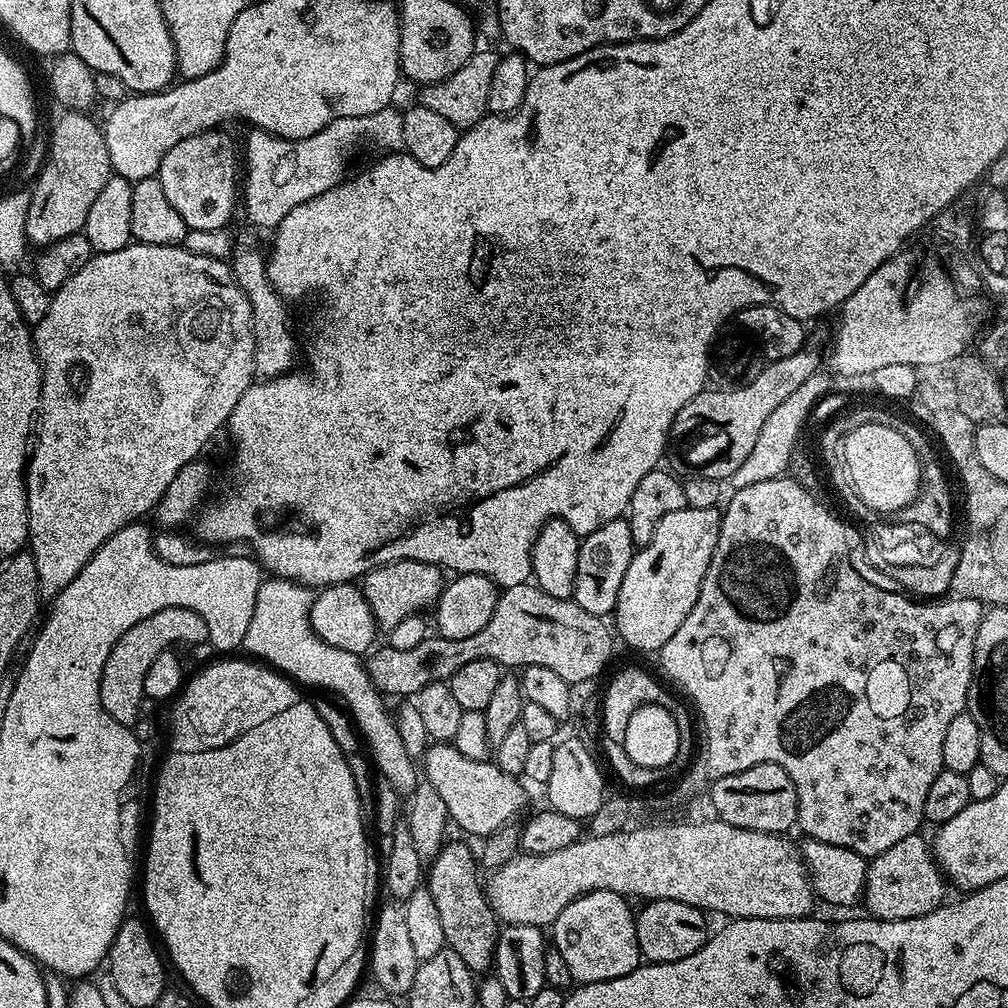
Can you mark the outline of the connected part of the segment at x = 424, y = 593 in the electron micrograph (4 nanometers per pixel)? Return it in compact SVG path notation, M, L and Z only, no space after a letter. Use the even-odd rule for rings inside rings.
M395 560L370 570L362 577L364 597L366 602L370 602L376 627L385 633L394 630L404 616L427 613L427 608L429 611L440 599L445 583L445 573L437 565L417 560Z

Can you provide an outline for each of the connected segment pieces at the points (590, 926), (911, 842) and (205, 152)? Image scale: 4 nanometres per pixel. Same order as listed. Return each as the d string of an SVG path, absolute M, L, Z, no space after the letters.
M586 892L562 909L550 925L551 943L562 954L571 979L577 985L622 978L640 967L642 957L636 937L636 918L634 908L628 904L631 903L617 892Z
M917 834L902 838L882 854L871 857L865 876L862 904L868 907L867 915L878 920L905 920L930 914L945 903L950 889L949 881L932 854L929 841Z
M213 130L203 132L194 138L186 138L186 142L178 142L166 158L162 158L162 166L158 178L162 182L162 191L170 201L170 206L182 214L186 226L193 233L216 232L228 224L232 211L238 208L238 182L236 186L236 175L242 172L242 168L236 165L236 144L224 133L224 130Z

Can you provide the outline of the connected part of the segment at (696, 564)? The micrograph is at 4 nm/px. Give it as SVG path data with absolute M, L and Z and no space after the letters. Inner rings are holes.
M719 507L674 510L658 522L647 546L633 551L616 599L614 632L619 639L621 636L630 647L652 654L670 642L678 626L686 622L686 614L694 610L694 602L698 602L702 578L706 578L714 546L718 546L721 515Z

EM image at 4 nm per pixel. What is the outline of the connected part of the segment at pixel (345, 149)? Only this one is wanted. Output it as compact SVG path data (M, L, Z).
M389 106L378 110L374 114L366 114L365 116L359 116L358 118L338 118L334 122L330 122L322 130L318 130L318 134L314 134L310 138L298 138L297 140L287 140L281 136L275 136L269 132L263 132L260 128L252 128L249 131L248 136L248 168L246 164L246 176L248 172L248 178L246 184L242 190L242 212L248 215L248 220L252 224L257 224L260 228L268 228L268 230L274 230L282 222L282 218L286 218L286 214L290 214L290 210L294 210L294 206L302 206L302 202L310 202L310 198L318 198L318 194L326 194L326 190L336 187L337 184L341 183L342 177L345 175L344 167L348 164L348 156L352 156L356 151L359 150L363 144L377 144L378 147L384 148L380 150L396 150L401 147L404 143L404 135L402 134L402 122L404 121L403 115L398 111L395 112L395 107Z

